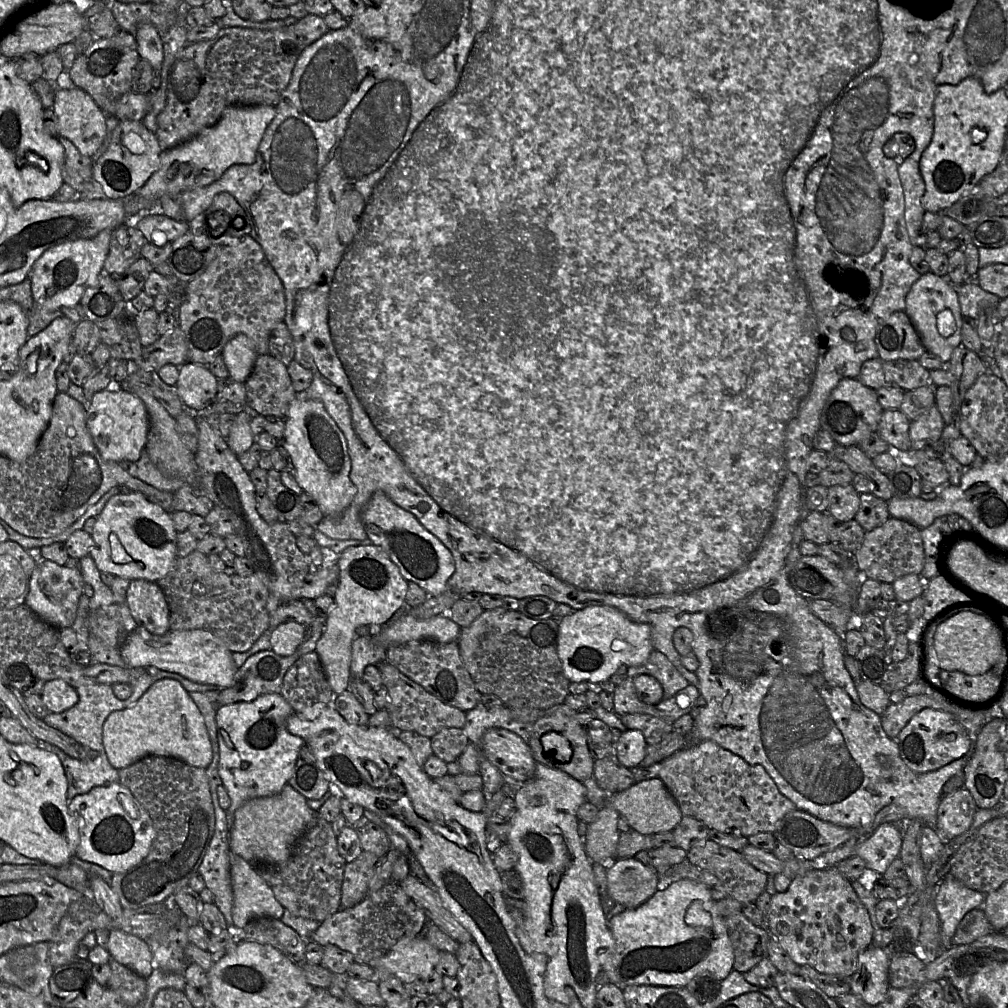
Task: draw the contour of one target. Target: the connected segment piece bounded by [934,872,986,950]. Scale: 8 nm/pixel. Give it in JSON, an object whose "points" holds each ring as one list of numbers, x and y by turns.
{"points":[[949,874,936,890,935,908,941,924,942,949,951,948,957,926,975,908,981,908,986,895,970,889]]}

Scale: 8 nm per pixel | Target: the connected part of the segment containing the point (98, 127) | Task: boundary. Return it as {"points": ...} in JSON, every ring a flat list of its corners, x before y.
{"points":[[81,88,56,89,53,110,58,118,59,135,70,140,84,156,92,157,106,134,106,114]]}

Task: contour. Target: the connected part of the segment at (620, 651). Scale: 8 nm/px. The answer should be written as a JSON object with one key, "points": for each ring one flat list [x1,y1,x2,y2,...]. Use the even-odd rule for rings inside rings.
{"points":[[587,606,574,610,558,624,557,653,570,682,601,683,621,666,640,666,654,650,651,628,636,623,610,606]]}

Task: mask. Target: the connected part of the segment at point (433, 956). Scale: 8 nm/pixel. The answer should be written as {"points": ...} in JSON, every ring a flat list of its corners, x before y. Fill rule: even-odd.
{"points":[[425,937,403,938,375,965,375,981,394,976,409,983,425,980,435,970,440,950]]}

